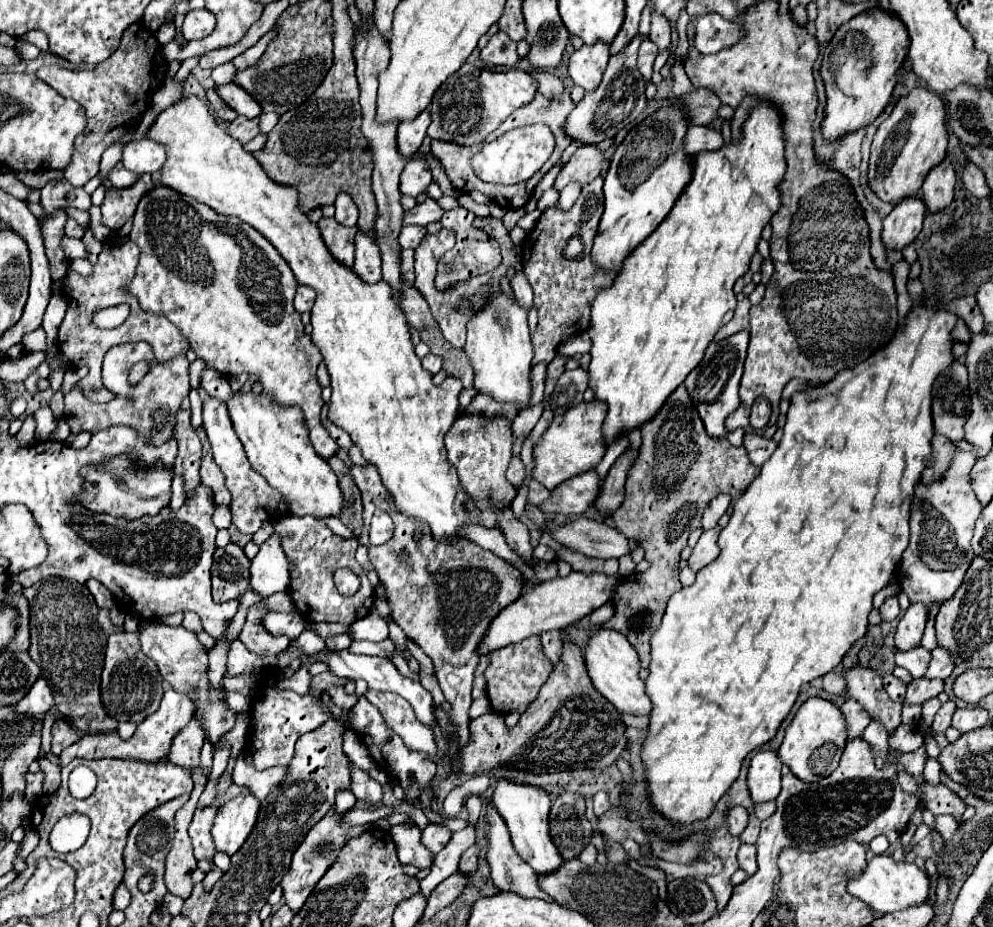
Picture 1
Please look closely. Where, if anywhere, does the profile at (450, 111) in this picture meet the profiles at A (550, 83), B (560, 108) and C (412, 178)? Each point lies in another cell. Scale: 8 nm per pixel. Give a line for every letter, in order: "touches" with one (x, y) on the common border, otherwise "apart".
A: touches (536, 80)
B: touches (509, 115)
C: apart

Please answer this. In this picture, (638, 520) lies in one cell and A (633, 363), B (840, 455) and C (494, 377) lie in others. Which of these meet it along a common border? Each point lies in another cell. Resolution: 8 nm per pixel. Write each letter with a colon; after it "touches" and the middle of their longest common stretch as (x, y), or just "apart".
A: touches (660, 404)
B: touches (659, 626)
C: apart

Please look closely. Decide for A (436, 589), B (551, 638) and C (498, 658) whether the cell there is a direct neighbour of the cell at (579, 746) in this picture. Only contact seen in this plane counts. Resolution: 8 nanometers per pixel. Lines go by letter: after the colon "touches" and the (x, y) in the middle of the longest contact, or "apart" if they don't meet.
A: touches (469, 735)
B: touches (561, 653)
C: touches (539, 690)

